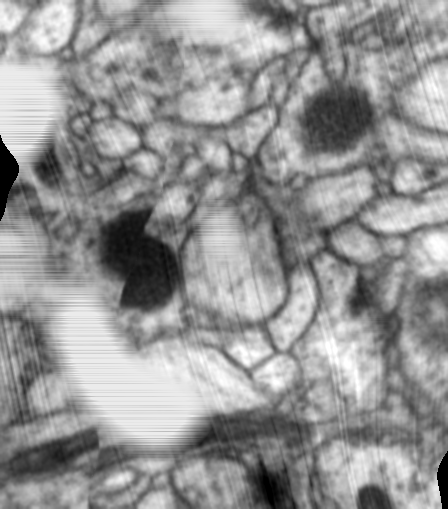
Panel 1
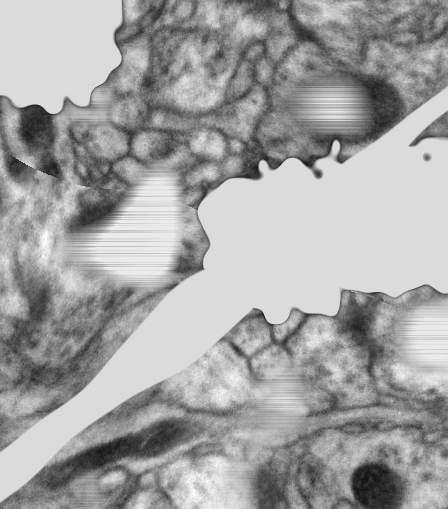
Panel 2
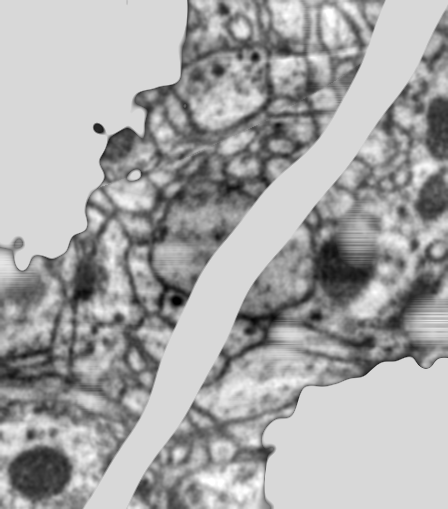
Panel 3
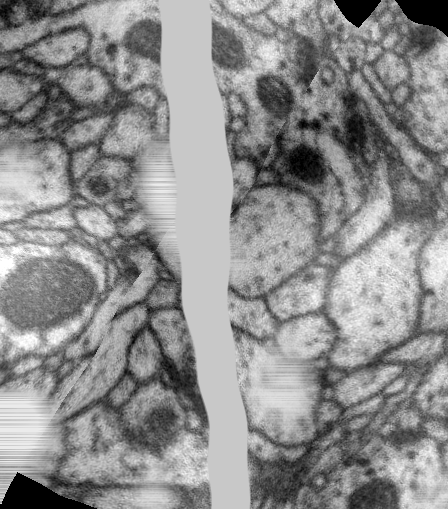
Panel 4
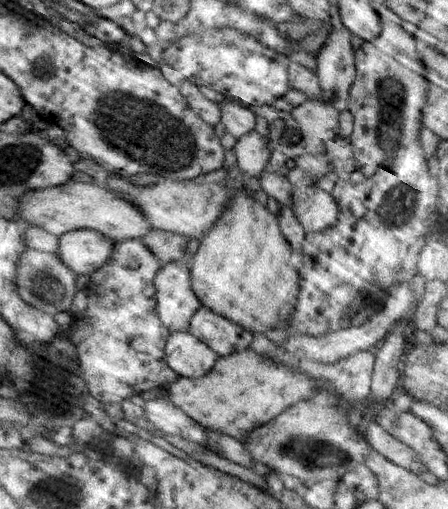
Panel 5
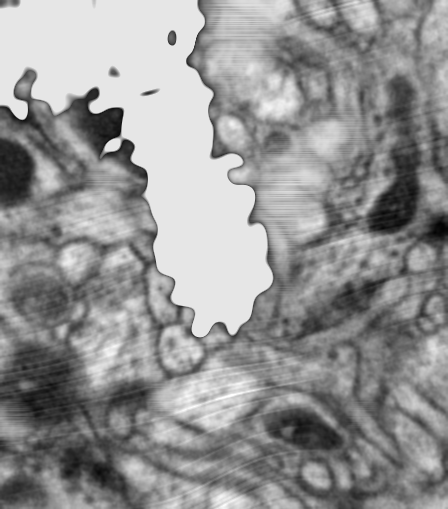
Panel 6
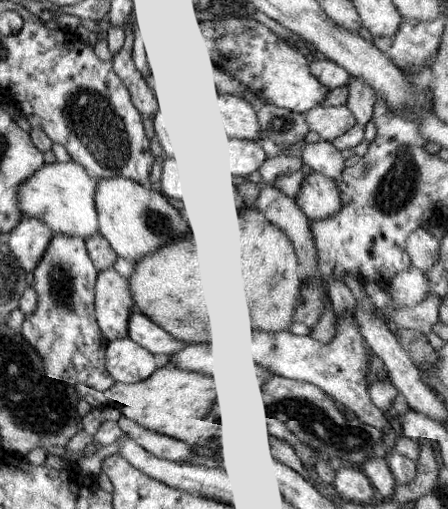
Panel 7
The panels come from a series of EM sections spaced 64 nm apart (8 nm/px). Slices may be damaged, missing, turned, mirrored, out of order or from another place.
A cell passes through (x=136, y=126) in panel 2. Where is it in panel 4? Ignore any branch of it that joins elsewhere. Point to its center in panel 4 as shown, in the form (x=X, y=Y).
(x=93, y=128)

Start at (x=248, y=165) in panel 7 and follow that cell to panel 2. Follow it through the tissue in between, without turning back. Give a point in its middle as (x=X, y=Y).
(x=209, y=144)

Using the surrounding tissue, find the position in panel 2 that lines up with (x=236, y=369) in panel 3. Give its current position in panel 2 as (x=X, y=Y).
(x=239, y=365)

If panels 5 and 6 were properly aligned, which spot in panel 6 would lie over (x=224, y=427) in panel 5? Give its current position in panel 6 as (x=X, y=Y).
(x=215, y=424)

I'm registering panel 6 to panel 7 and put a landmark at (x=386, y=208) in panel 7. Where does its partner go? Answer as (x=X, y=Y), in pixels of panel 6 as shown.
(x=389, y=225)

